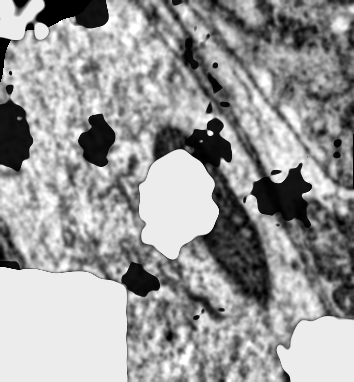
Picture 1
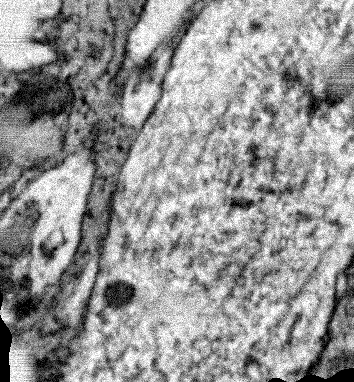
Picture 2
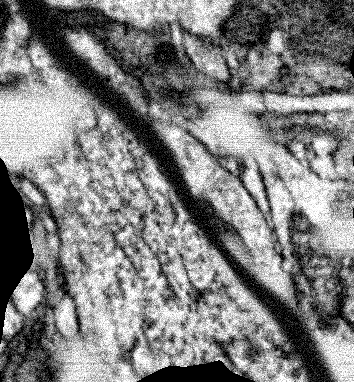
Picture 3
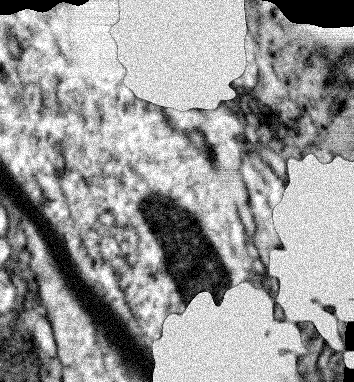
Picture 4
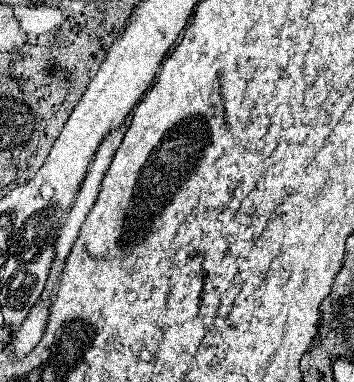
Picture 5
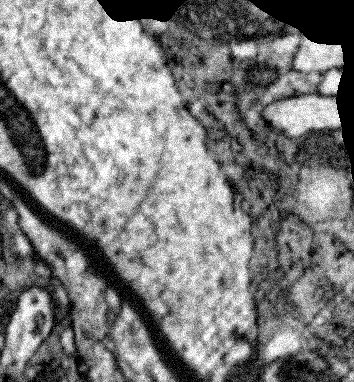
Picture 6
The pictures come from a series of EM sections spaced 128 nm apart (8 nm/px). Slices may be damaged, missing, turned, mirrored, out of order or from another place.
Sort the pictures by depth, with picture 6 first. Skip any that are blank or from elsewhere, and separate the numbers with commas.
6, 2, 5, 1, 4, 3

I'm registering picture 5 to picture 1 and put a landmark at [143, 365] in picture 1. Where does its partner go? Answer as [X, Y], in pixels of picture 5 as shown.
[225, 353]

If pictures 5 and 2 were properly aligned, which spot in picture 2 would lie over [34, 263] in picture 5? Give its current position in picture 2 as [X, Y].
[66, 230]

